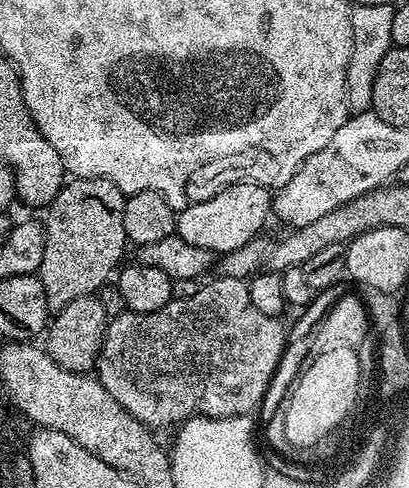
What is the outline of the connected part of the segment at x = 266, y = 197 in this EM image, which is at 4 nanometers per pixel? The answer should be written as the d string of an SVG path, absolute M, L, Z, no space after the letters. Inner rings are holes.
M231 184L210 198L189 203L188 207L176 217L177 233L186 242L190 242L194 246L202 246L214 254L233 252L246 246L255 236L259 236L265 231L264 223L267 222L268 216L270 220L273 215L272 197L273 193L262 184Z

